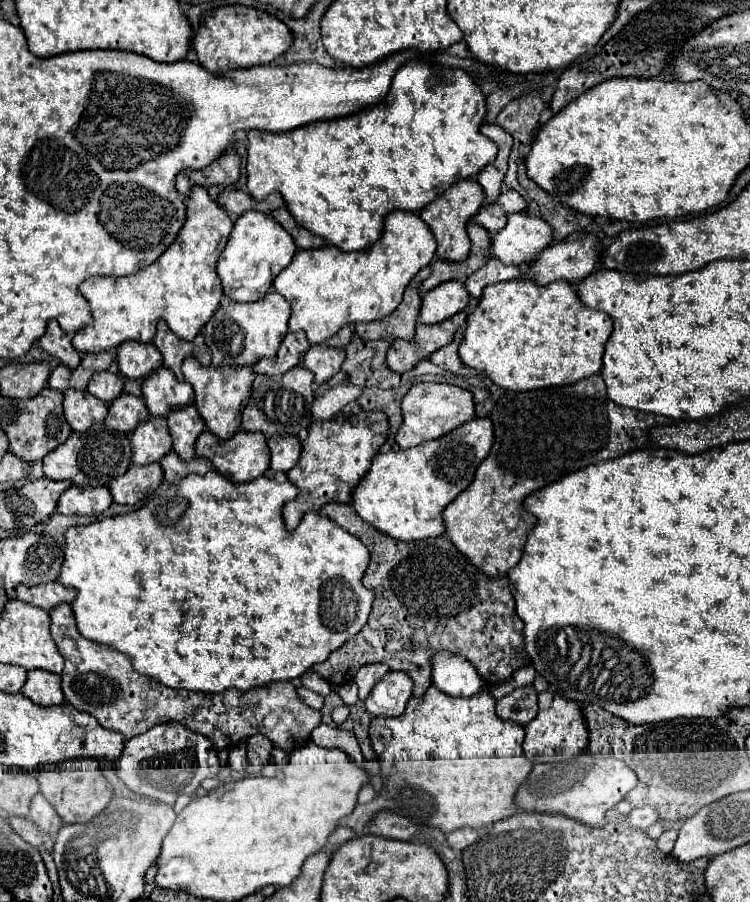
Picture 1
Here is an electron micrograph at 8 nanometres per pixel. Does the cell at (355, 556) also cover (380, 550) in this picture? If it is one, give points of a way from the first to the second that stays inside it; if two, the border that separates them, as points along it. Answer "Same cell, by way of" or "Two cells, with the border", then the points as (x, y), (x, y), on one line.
Two cells, with the border (375, 592), (365, 588), (362, 583), (363, 576), (371, 561), (369, 549), (358, 538), (355, 538), (347, 530), (335, 523)

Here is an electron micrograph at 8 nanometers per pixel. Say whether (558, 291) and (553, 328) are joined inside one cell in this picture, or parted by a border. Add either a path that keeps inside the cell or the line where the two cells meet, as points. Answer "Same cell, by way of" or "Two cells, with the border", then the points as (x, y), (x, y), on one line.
Same cell, by way of (561, 306)

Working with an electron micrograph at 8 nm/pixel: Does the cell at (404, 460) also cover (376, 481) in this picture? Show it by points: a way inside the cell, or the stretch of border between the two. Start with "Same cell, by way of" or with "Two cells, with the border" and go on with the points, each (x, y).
Same cell, by way of (382, 474)

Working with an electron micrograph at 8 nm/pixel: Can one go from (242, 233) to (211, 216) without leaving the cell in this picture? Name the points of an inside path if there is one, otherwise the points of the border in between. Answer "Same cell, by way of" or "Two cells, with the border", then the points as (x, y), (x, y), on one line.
Two cells, with the border (224, 295), (216, 267), (219, 256), (221, 256), (221, 252), (223, 252), (231, 237), (235, 218)

